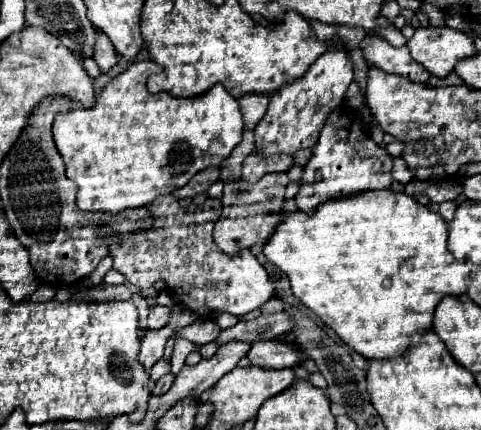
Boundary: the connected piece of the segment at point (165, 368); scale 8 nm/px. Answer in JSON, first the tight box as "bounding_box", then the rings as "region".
{"bounding_box":[150,360,170,382],"region":[[[158,360],[152,368],[150,368],[150,378],[156,382],[156,380],[160,380],[164,374],[168,374],[170,372],[170,364],[168,364],[168,360]]]}

